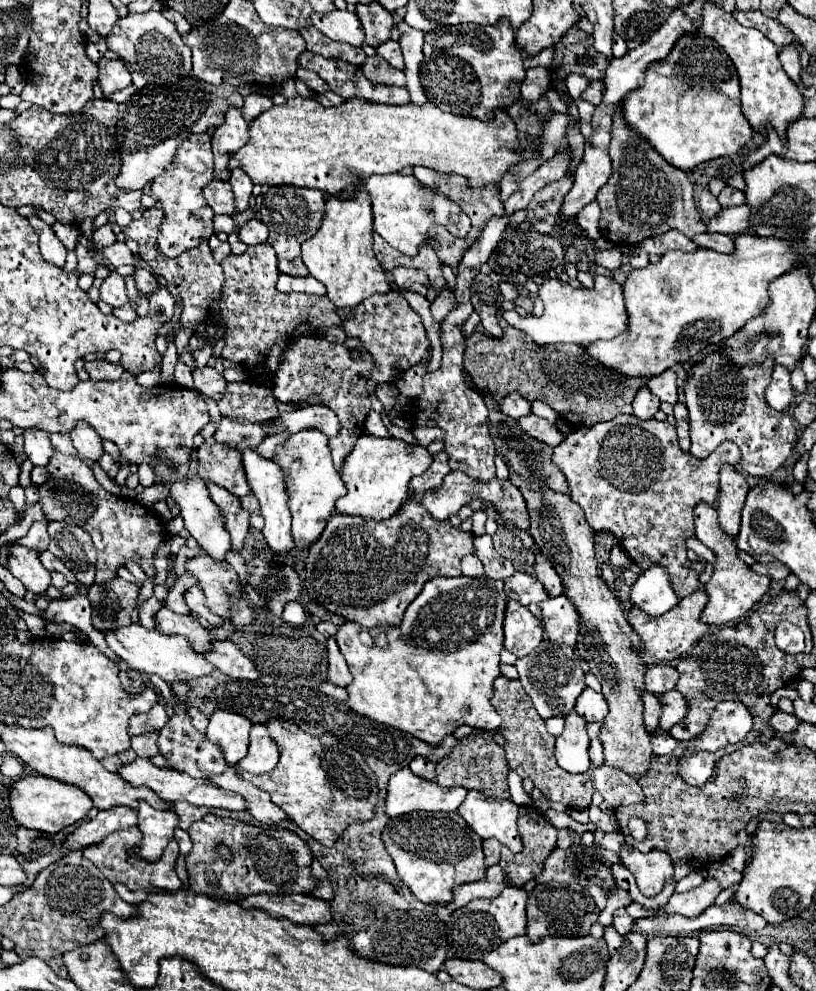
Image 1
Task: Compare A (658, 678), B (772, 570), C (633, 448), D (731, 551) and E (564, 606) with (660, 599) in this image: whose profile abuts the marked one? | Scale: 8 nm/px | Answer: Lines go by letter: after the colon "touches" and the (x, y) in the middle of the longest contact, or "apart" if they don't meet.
A: apart
B: apart
C: touches (667, 578)
D: apart
E: apart

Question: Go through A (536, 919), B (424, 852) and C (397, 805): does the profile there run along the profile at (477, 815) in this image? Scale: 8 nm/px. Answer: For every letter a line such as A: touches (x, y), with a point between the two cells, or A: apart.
A: apart
B: touches (469, 825)
C: touches (462, 800)

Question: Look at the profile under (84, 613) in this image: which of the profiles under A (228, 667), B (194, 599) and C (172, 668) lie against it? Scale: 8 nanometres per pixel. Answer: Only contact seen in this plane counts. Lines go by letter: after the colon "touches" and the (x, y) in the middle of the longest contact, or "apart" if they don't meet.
A: apart
B: apart
C: touches (111, 647)

